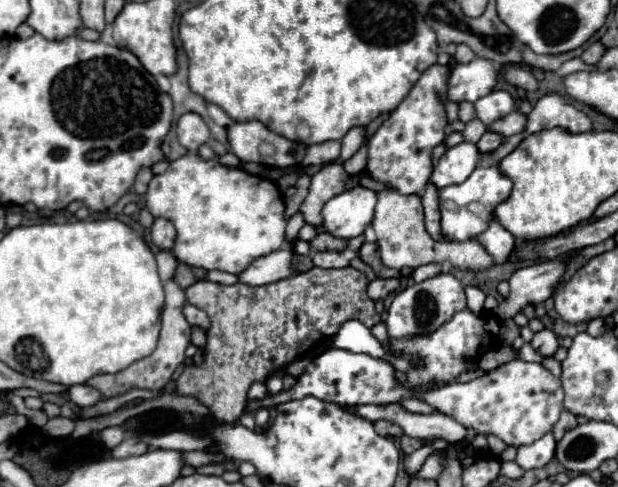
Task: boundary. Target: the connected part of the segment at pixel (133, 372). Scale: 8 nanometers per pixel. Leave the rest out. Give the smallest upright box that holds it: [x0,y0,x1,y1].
[88,279,190,399]

